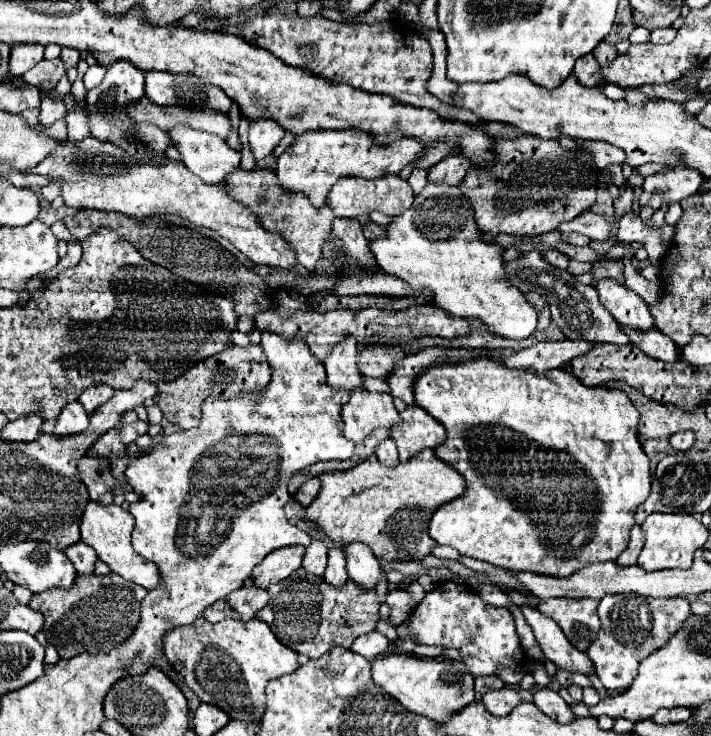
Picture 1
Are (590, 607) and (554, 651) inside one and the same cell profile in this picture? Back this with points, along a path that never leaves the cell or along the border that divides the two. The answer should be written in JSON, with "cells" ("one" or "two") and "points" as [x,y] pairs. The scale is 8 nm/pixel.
{"cells":"two","points":[[537,608],[537,611],[542,613],[542,616],[549,617],[550,620],[557,623],[558,628],[561,628],[561,631],[574,648],[586,652]]}

